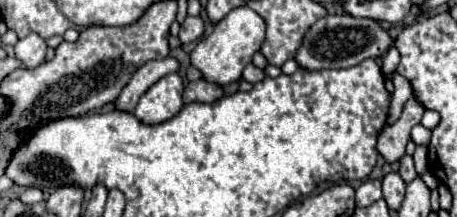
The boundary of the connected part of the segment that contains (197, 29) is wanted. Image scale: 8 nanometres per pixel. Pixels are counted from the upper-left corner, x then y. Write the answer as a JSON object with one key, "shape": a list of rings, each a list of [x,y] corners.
{"shape":[[[187,16],[185,22],[181,24],[181,30],[179,30],[179,40],[183,44],[189,44],[197,38],[203,36],[203,20],[199,16]]]}

